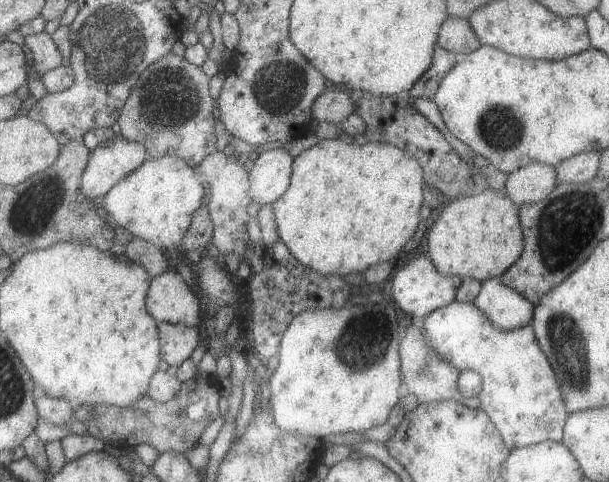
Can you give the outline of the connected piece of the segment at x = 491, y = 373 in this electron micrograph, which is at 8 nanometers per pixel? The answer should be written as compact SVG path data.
M456 300L433 310L422 320L417 321L417 325L422 338L426 338L432 350L454 365L458 371L472 369L479 374L482 390L478 396L481 400L480 408L496 425L506 446L513 449L544 441L563 442L563 430L570 414L567 411L560 384L556 380L556 374L536 342L531 324L521 329L499 331L487 321L487 318L484 318L476 305L464 304Z

